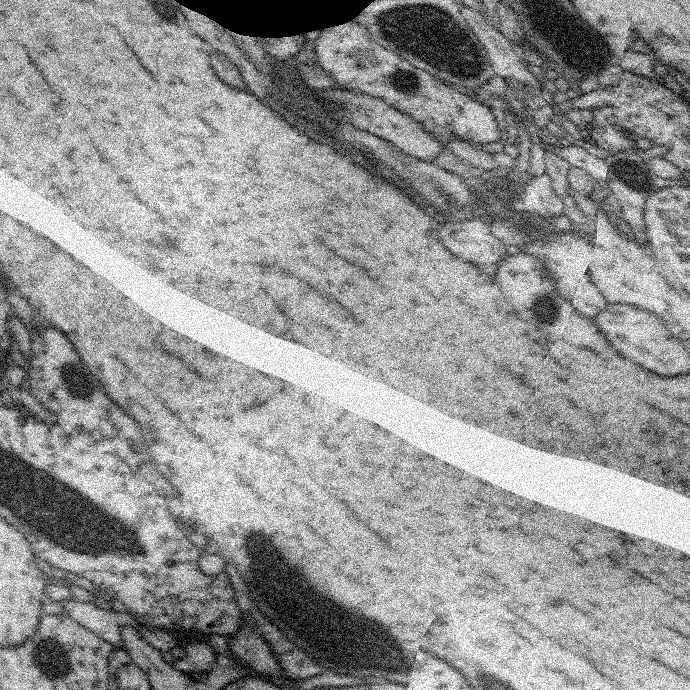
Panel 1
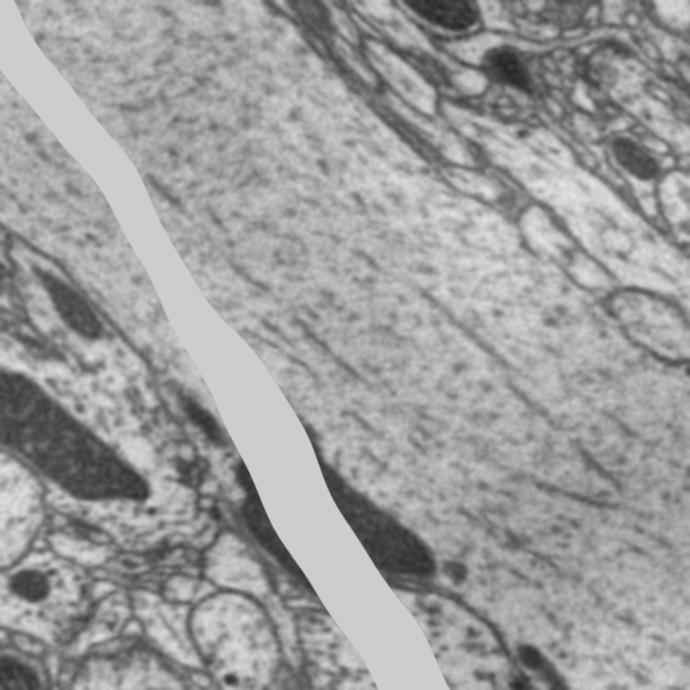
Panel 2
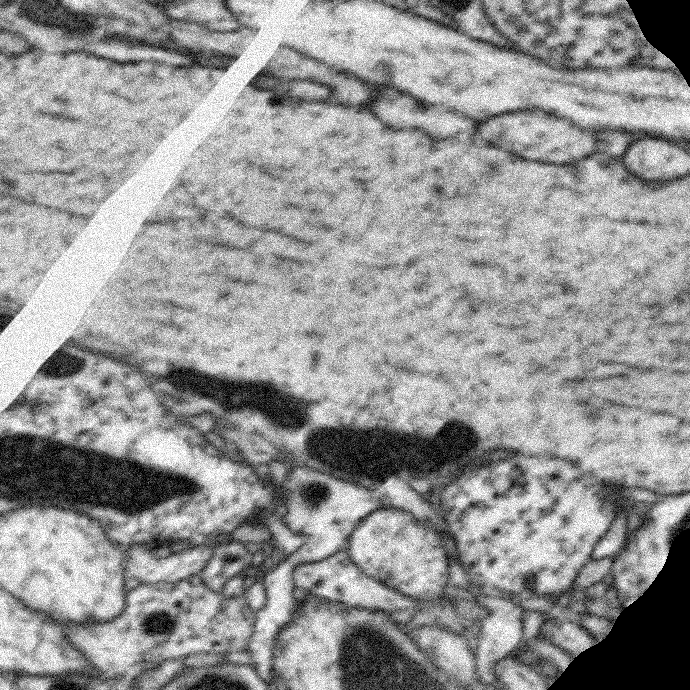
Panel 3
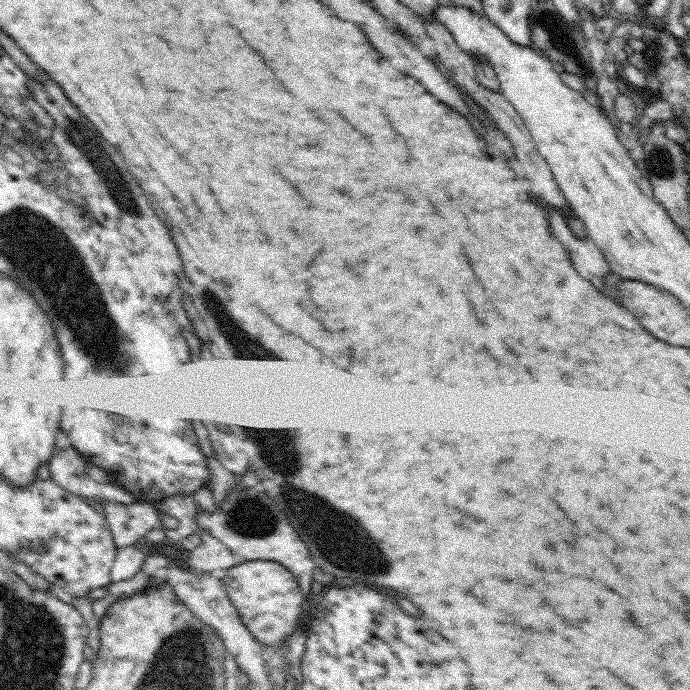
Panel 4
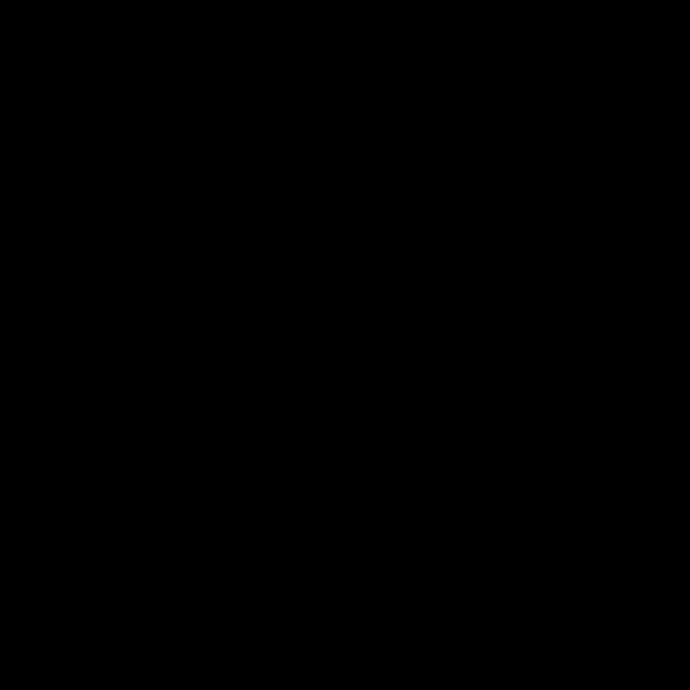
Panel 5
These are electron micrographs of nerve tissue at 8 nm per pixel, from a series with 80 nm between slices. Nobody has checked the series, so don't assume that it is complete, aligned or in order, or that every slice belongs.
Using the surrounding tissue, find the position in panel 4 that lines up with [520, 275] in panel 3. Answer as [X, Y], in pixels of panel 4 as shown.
[555, 454]

